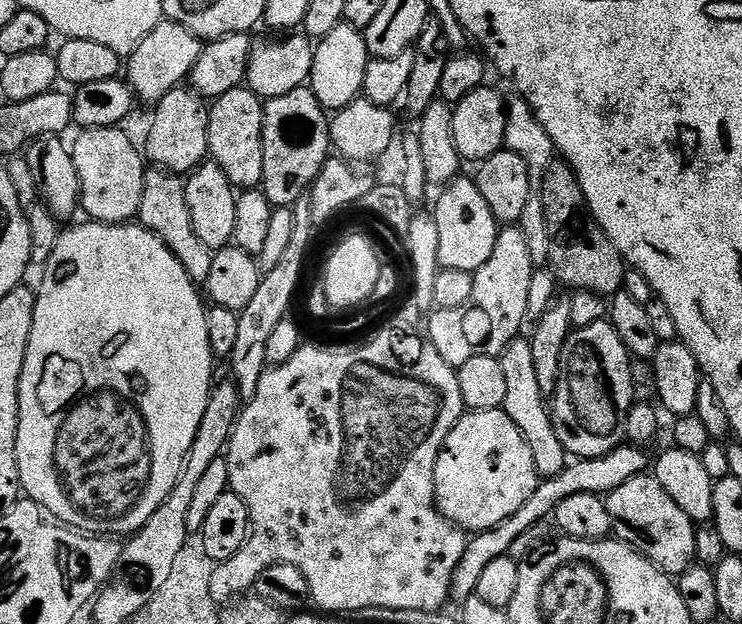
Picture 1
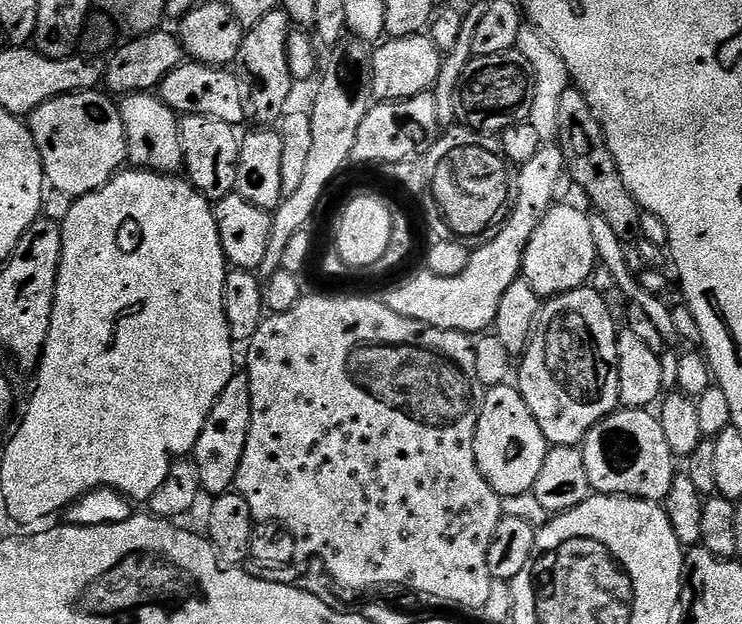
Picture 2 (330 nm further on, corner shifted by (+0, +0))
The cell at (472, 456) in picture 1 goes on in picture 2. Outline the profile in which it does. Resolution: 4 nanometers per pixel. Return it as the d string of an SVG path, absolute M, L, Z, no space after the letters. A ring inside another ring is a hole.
M506 383L485 391L482 414L478 418L478 430L474 434L474 454L478 470L500 497L522 494L535 489L536 479L542 471L542 462L546 462L549 447L548 439L542 434L538 422L534 422L534 414L530 414L530 406L526 406L519 387Z

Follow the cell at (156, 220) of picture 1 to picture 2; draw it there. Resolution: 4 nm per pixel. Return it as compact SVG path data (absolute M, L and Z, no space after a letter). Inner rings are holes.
M134 92L125 95L119 101L122 122L126 130L126 142L128 143L127 163L133 169L146 172L163 172L176 174L184 168L184 155L182 154L182 142L180 141L180 122L178 114L166 102L162 102L159 95L152 92Z

